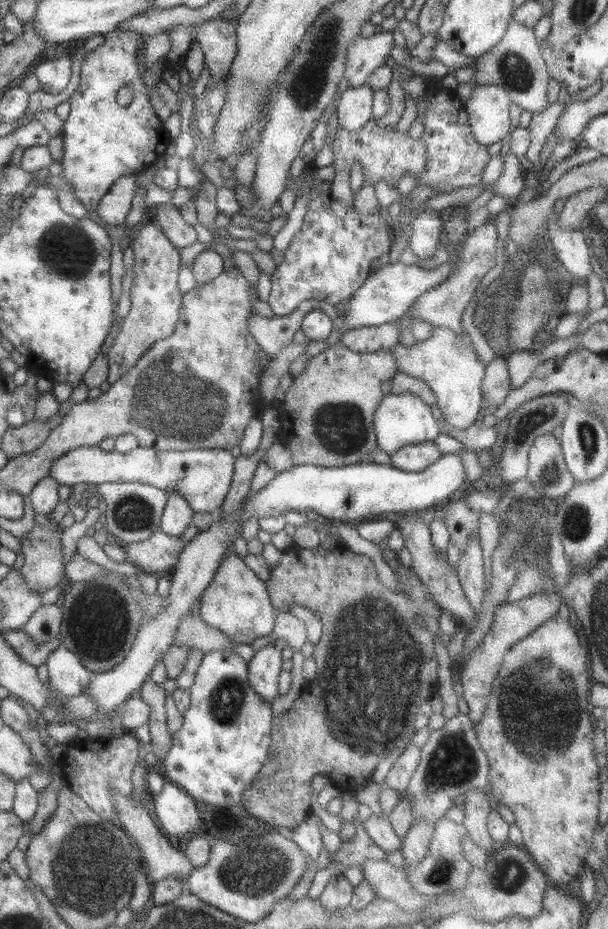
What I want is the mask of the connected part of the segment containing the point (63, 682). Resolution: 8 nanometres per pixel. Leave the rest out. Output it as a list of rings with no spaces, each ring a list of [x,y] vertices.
[[[64,645],[52,653],[47,665],[51,683],[64,698],[87,692],[96,676],[96,672],[86,665],[81,655]]]

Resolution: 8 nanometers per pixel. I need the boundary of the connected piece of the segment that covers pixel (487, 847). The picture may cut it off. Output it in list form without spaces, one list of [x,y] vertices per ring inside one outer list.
[[[469,790],[464,795],[467,796],[464,823],[468,827],[469,837],[487,854],[495,852],[494,840],[487,829],[487,816],[494,806],[493,801],[486,800],[482,790]]]

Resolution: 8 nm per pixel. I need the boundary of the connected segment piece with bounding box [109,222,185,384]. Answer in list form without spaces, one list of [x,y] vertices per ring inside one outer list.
[[[153,222],[139,226],[130,243],[136,253],[131,295],[133,308],[124,318],[123,327],[109,349],[109,380],[112,384],[134,369],[158,341],[166,340],[176,332],[184,308],[185,292],[180,288],[184,262],[180,247],[163,231],[163,227]]]

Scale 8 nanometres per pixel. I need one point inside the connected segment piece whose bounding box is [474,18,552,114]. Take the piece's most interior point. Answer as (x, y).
(516, 64)

